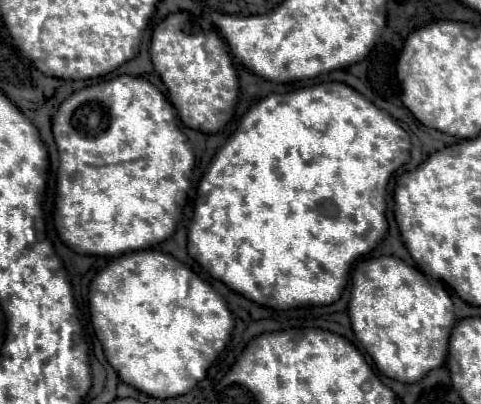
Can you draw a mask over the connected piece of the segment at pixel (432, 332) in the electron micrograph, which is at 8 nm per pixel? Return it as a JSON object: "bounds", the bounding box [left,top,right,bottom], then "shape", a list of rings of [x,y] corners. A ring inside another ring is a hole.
{"bounds":[348,256,454,382],"shape":[[[394,256],[360,262],[352,274],[352,296],[348,304],[354,336],[376,362],[376,368],[398,382],[418,382],[446,360],[454,312],[434,294],[418,268]]]}

